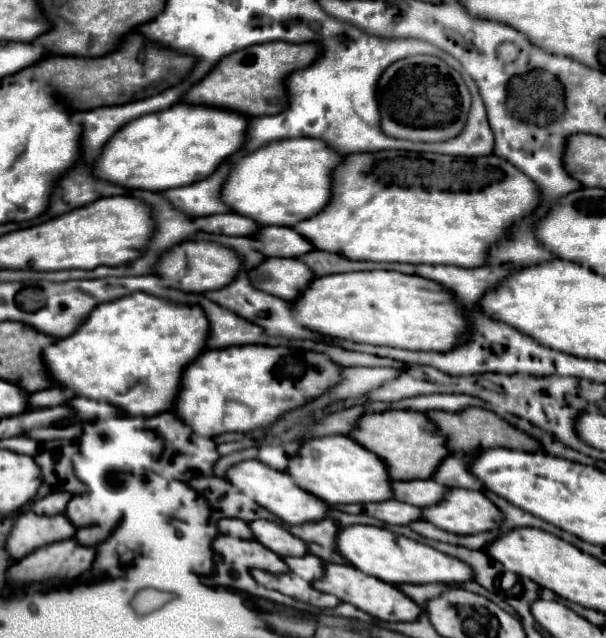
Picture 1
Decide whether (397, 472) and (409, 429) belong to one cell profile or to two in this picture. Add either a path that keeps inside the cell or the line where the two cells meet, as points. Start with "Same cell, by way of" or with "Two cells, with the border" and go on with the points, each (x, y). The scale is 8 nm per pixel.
Same cell, by way of (410, 449)

